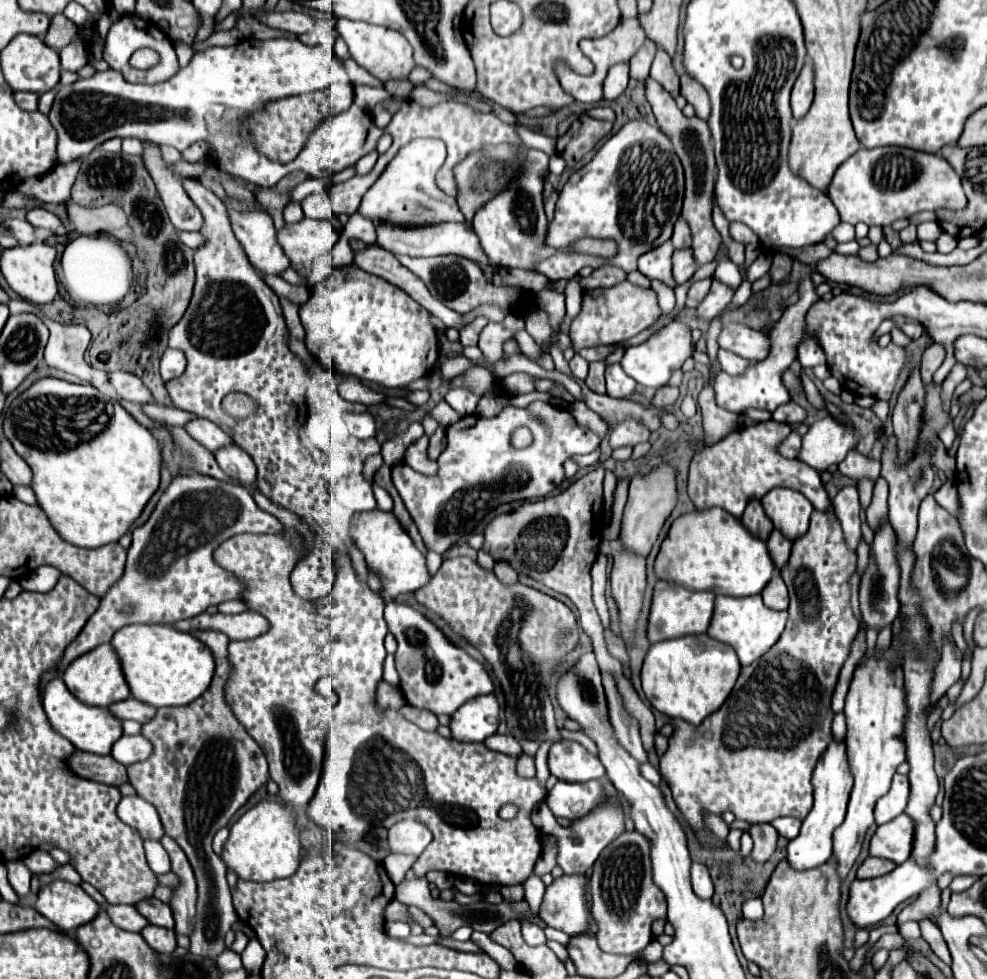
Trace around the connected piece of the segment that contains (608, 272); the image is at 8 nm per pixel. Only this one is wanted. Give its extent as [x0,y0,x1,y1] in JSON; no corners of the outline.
[582,266,626,290]

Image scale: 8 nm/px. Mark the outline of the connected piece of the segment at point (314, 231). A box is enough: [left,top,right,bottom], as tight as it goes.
[276,218,338,270]

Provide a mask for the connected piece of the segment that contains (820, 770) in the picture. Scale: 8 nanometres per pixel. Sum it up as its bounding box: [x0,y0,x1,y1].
[788,740,852,870]

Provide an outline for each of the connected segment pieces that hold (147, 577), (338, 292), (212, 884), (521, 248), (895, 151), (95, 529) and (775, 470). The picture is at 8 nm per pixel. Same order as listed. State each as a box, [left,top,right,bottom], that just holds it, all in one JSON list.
[[58,472,284,674],[298,268,438,388],[126,630,270,958],[472,150,552,270],[828,146,966,226],[4,378,160,548],[688,420,830,518]]

